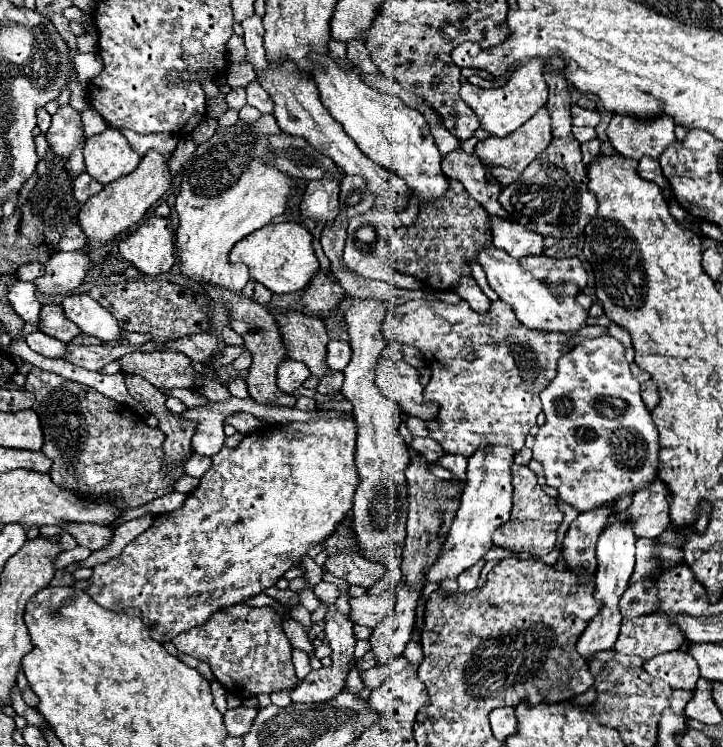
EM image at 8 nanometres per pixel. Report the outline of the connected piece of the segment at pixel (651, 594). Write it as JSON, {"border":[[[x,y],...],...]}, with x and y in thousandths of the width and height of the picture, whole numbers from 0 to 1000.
{"border":[[[881,778],[878,783],[867,786],[867,794],[862,794],[856,805],[856,815],[862,826],[884,826],[892,821],[900,821],[909,815],[909,799],[906,799],[906,783],[903,778]]]}

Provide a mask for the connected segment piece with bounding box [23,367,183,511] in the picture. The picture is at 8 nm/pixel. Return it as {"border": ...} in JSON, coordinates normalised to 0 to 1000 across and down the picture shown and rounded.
{"border":[[[46,491],[35,507],[35,523],[43,523],[48,529],[46,550],[57,561],[59,572],[59,606],[73,617],[71,625],[71,641],[84,655],[93,655],[104,660],[104,665],[129,671],[129,673],[154,673],[167,684],[195,679],[223,663],[231,663],[231,657],[239,657],[242,641],[253,636],[253,625],[239,625],[237,631],[225,631],[225,601],[223,593],[228,590],[228,582],[220,574],[209,574],[198,558],[187,558],[187,550],[176,548],[176,542],[165,542],[162,537],[154,537],[151,531],[137,529],[131,521],[90,510],[87,505]]]}

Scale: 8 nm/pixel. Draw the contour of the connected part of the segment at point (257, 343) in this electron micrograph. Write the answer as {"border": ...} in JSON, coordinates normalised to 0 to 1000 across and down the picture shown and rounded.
{"border":[[[281,382],[281,384],[295,398],[295,403],[314,408],[314,414],[320,416],[320,440],[328,443],[339,454],[339,465],[350,478],[350,486],[347,486],[347,494],[342,502],[342,518],[344,518],[347,534],[361,542],[408,545],[408,531],[389,526],[389,521],[380,515],[380,499],[383,499],[386,486],[394,481],[394,465],[389,459],[389,448],[386,448],[378,419],[369,416],[367,411],[361,411],[358,406],[353,406],[350,400],[336,398],[333,392],[320,392],[314,387],[297,387],[295,382]]]}

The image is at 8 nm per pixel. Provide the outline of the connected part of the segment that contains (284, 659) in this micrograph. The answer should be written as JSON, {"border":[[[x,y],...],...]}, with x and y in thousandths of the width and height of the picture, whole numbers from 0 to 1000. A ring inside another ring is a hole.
{"border":[[[342,807],[320,810],[317,815],[292,823],[286,837],[275,837],[239,853],[239,863],[256,877],[284,885],[314,928],[331,936],[400,925],[414,917],[402,888],[405,866],[391,847],[389,826],[378,813],[344,813]]]}

